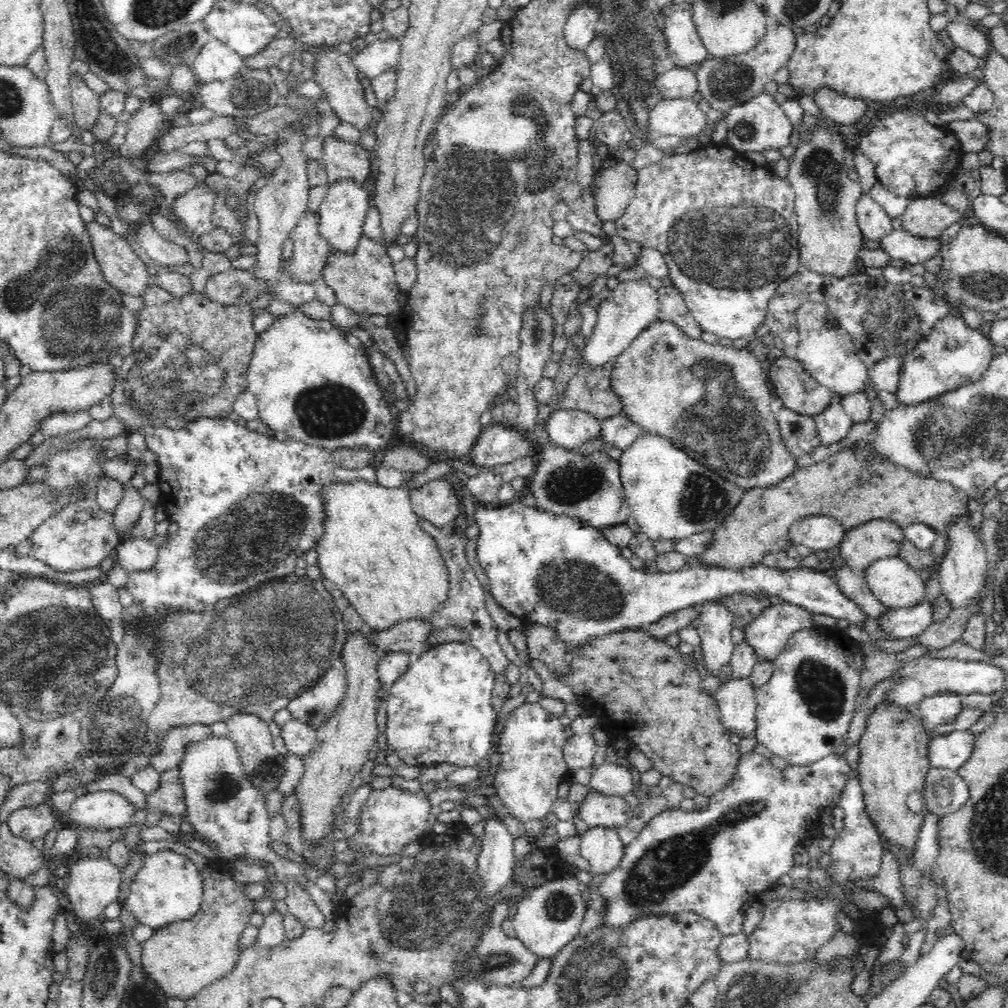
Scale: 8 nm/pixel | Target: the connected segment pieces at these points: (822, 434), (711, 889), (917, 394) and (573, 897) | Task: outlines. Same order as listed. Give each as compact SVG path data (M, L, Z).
M834 394L834 402L830 404L829 409L813 417L822 447L842 443L855 425L850 414L843 408L842 400L842 397Z
M754 751L742 755L730 782L727 782L717 793L709 796L709 807L706 811L684 812L681 808L676 810L667 809L664 814L650 821L650 824L642 830L640 836L626 848L621 866L616 871L606 874L599 887L600 895L607 900L606 920L604 920L607 922L604 922L604 924L622 926L630 922L631 918L638 918L638 915L642 914L650 914L651 911L666 914L672 911L694 910L697 914L712 920L725 936L741 932L744 926L744 918L741 914L743 904L752 904L760 900L759 897L764 895L769 887L775 886L781 876L788 875L791 868L796 866L794 848L811 836L815 832L815 828L820 827L827 820L830 810L841 807L842 796L844 796L850 778L853 777L852 771L852 766L846 761L844 752L840 752L840 754L831 752L808 766L788 763L785 768L776 768L770 763L770 758L765 758Z
M950 314L939 322L936 328L930 330L922 342L918 342L918 348L912 354L906 356L898 399L903 406L921 405L944 394L962 389L963 386L975 384L981 380L993 358L990 340L983 335L982 330L972 330L964 323L962 317L956 318Z
M572 876L558 879L531 893L525 900L518 903L518 910L512 920L517 938L523 942L537 958L550 959L571 938L580 935L586 903L579 891L580 881Z

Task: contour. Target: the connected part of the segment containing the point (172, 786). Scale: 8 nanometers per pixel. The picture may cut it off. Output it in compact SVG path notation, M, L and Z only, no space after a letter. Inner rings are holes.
M182 769L170 770L161 775L160 790L156 794L146 795L148 812L162 810L167 815L181 815L188 820L188 805Z

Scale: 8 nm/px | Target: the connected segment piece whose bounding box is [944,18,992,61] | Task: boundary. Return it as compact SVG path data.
M954 20L944 26L948 40L953 42L954 48L959 48L978 57L981 61L986 53L992 49L987 31L969 22Z

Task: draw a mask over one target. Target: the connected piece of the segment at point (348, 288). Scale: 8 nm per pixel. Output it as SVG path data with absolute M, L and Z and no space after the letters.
M362 236L356 254L330 254L324 268L323 280L336 291L337 302L354 310L364 317L397 317L402 293L396 278L391 249L376 240Z

